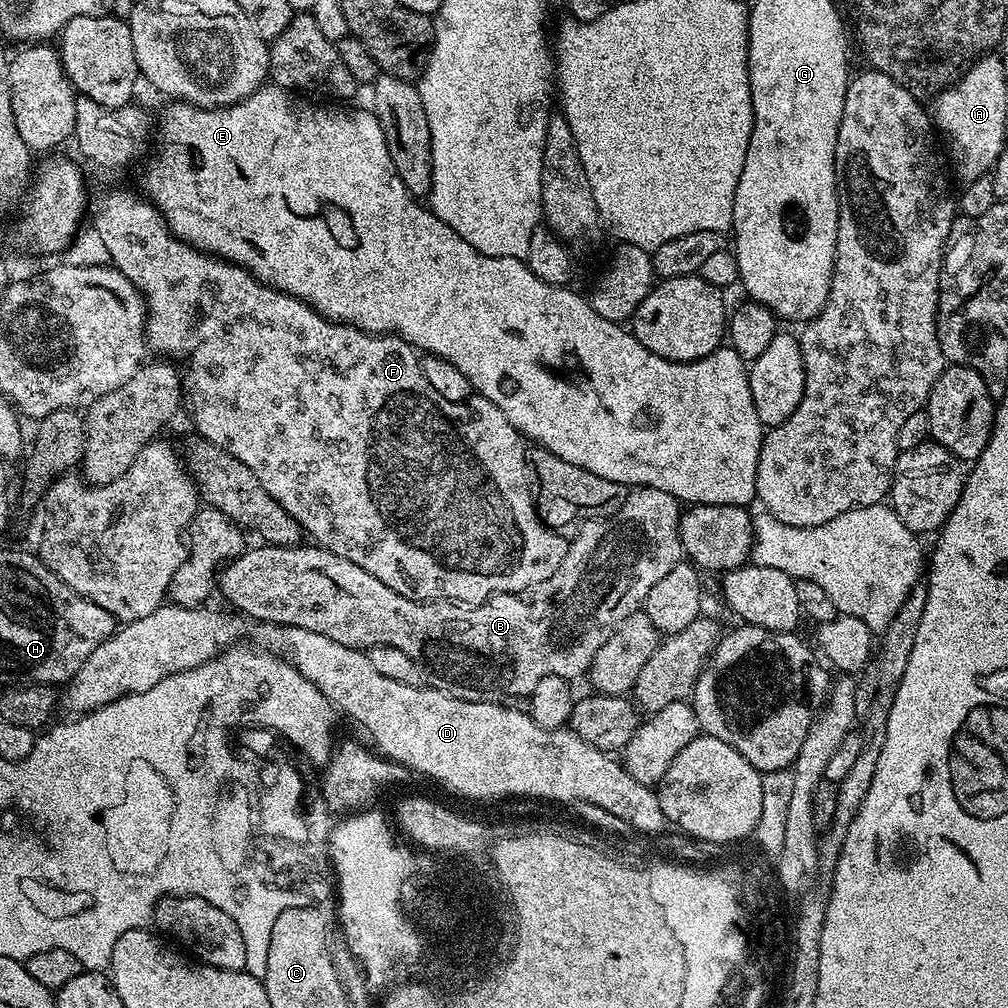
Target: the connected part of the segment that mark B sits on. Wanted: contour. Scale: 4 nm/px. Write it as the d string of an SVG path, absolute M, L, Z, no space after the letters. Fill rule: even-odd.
M636 488L629 491L627 498L622 502L619 510L613 516L601 524L599 520L585 520L575 529L576 537L571 537L566 554L560 557L560 565L554 574L546 582L542 582L536 588L529 588L527 592L519 594L515 592L497 592L496 595L488 597L483 604L457 604L455 602L425 602L422 600L407 600L402 594L390 590L386 582L378 582L374 574L366 574L362 566L354 566L346 558L334 554L330 550L319 546L304 548L305 546L293 546L291 548L278 548L275 544L265 543L264 548L252 548L240 553L235 560L229 560L224 565L218 576L218 592L221 592L230 603L233 604L237 613L243 614L249 621L261 624L289 624L298 626L302 630L314 630L314 634L322 634L326 638L334 638L334 642L342 642L342 646L350 646L367 650L374 646L394 646L394 650L402 650L402 654L410 654L414 663L419 664L425 673L432 675L431 687L437 688L439 692L450 694L454 698L463 700L487 700L489 702L500 702L503 696L521 696L527 698L532 695L534 686L542 682L542 678L551 676L561 676L570 681L575 681L576 676L583 677L592 665L594 654L602 650L606 643L606 638L630 618L630 614L641 611L646 594L650 594L650 589L661 580L669 570L674 570L685 559L684 547L680 541L680 518L682 515L681 501L675 500L666 490L654 490L653 488Z

